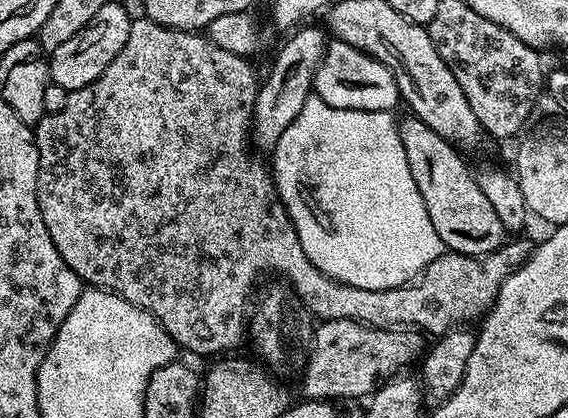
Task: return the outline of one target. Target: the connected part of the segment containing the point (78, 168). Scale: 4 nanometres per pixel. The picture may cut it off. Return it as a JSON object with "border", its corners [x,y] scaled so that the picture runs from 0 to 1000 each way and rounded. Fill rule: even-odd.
{"border":[[[241,38],[234,43],[231,57],[231,77],[224,77],[224,105],[217,105],[217,117],[210,124],[210,134],[202,134],[202,144],[195,144],[195,153],[188,153],[188,163],[181,163],[181,172],[160,201],[153,201],[153,211],[139,211],[137,215],[123,215],[118,230],[118,249],[111,249],[111,258],[104,258],[104,268],[95,273],[81,273],[62,304],[62,328],[65,335],[65,361],[69,364],[69,411],[65,414],[65,476],[69,478],[69,507],[76,517],[76,536],[83,536],[83,555],[90,555],[90,574],[97,584],[97,593],[104,593],[104,612],[111,612],[111,622],[118,632],[118,641],[125,641],[125,651],[132,651],[144,677],[155,679],[164,689],[190,694],[194,703],[206,703],[217,718],[224,718],[231,727],[238,727],[245,737],[252,737],[259,749],[269,754],[282,770],[283,782],[305,806],[305,816],[312,821],[320,840],[335,837],[340,847],[382,847],[375,852],[389,852],[398,842],[410,842],[424,816],[435,809],[435,763],[442,751],[442,722],[438,732],[438,701],[445,694],[445,682],[452,675],[458,656],[467,656],[475,646],[481,656],[502,656],[500,672],[512,679],[512,691],[526,715],[528,730],[539,744],[546,742],[553,751],[553,763],[581,770],[583,766],[625,766],[636,770],[641,780],[665,780],[676,789],[694,785],[732,785],[736,792],[746,794],[750,801],[775,804],[787,792],[810,782],[813,775],[833,775],[854,758],[863,742],[868,739],[868,722],[879,708],[879,689],[886,689],[886,675],[893,670],[903,651],[923,632],[933,608],[940,598],[940,581],[931,581],[928,572],[917,569],[912,579],[901,574],[891,577],[871,603],[863,608],[799,608],[796,603],[778,603],[771,617],[759,622],[759,632],[752,632],[752,641],[745,641],[727,663],[725,675],[713,675],[706,684],[695,689],[674,689],[673,694],[648,694],[646,689],[625,689],[613,684],[602,675],[593,675],[588,665],[579,665],[562,641],[555,641],[555,632],[548,632],[548,622],[540,622],[540,603],[533,603],[533,584],[526,584],[526,565],[519,555],[519,545],[509,524],[509,510],[502,502],[502,490],[495,486],[495,474],[488,464],[488,443],[481,438],[475,409],[452,378],[438,378],[438,354],[442,359],[442,304],[445,299],[445,251],[452,237],[452,211],[456,203],[456,177],[445,170],[445,158],[438,151],[437,136],[415,129],[414,124],[400,124],[400,115],[386,115],[386,105],[373,100],[359,79],[342,77],[336,72],[310,72],[299,62],[282,62],[273,57],[264,43]]]}

